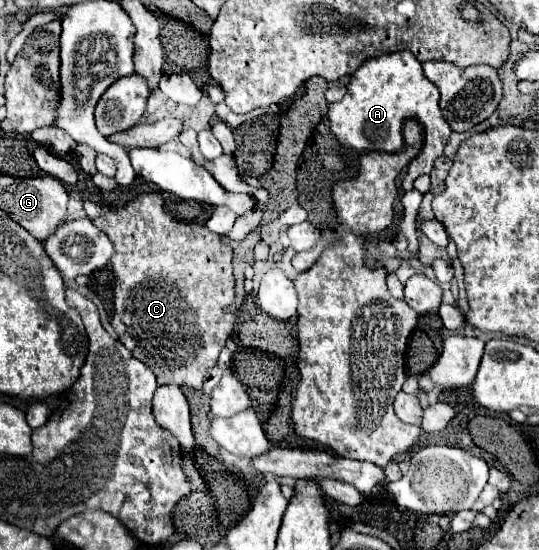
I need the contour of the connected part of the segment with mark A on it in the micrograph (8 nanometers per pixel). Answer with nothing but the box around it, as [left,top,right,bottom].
[328,52,450,192]

